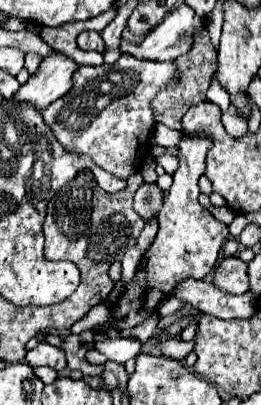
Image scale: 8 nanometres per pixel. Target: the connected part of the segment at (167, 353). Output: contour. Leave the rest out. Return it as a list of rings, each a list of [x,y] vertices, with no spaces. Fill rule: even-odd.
[[[162,339],[158,343],[160,353],[168,359],[176,359],[176,361],[184,361],[184,357],[194,349],[194,339],[186,341],[176,341],[176,339]]]

